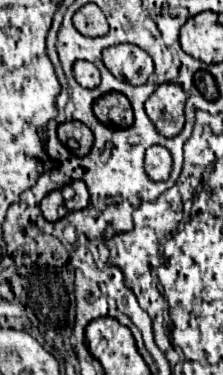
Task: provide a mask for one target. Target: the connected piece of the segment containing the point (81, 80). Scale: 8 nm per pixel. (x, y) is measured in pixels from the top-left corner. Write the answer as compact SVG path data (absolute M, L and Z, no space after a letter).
M76 60L76 64L72 66L72 72L74 72L76 82L84 88L96 88L100 84L100 72L92 62Z

